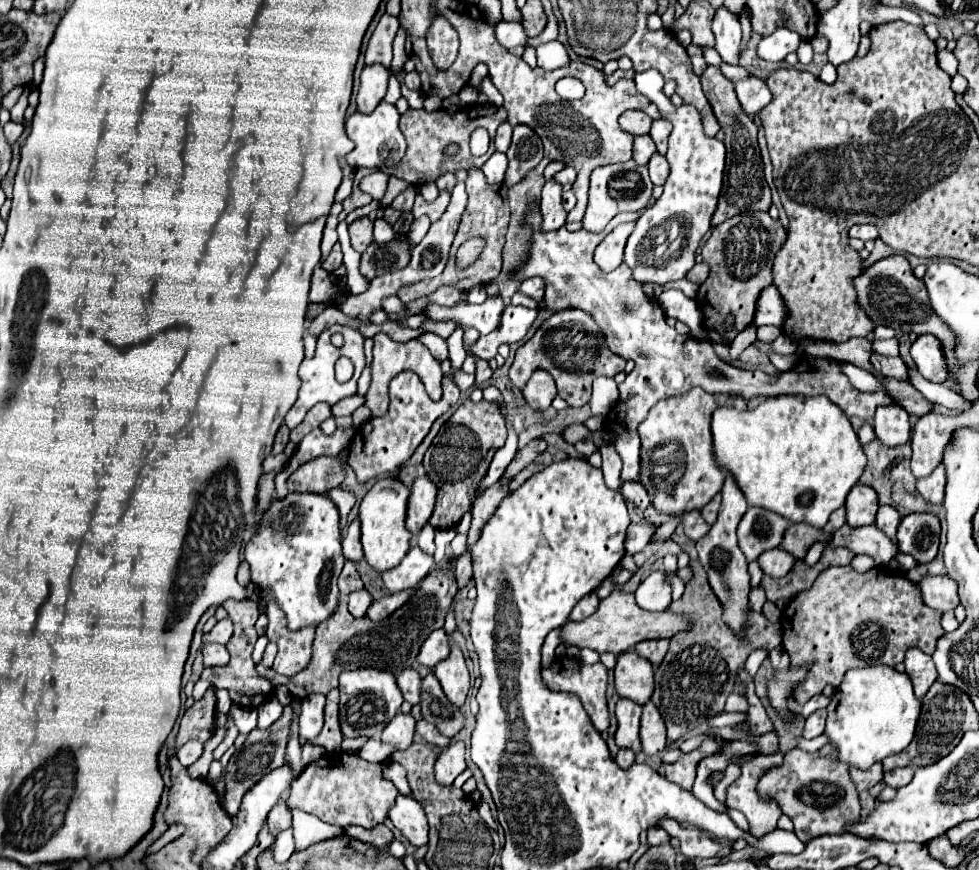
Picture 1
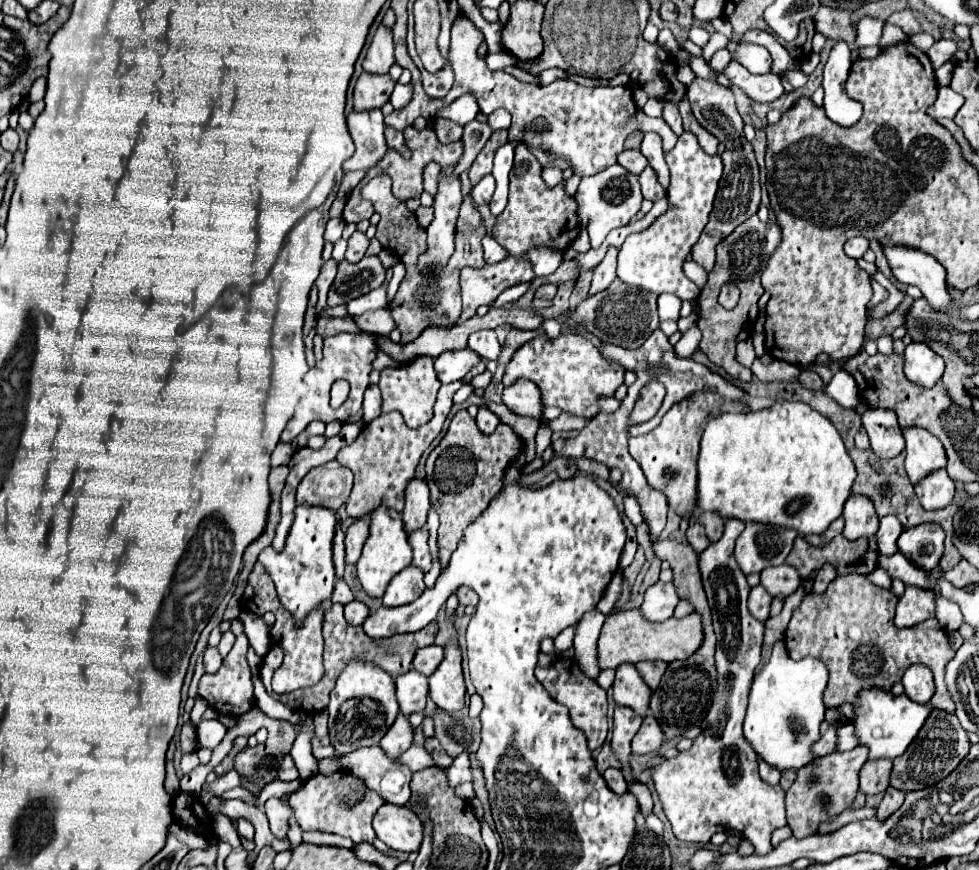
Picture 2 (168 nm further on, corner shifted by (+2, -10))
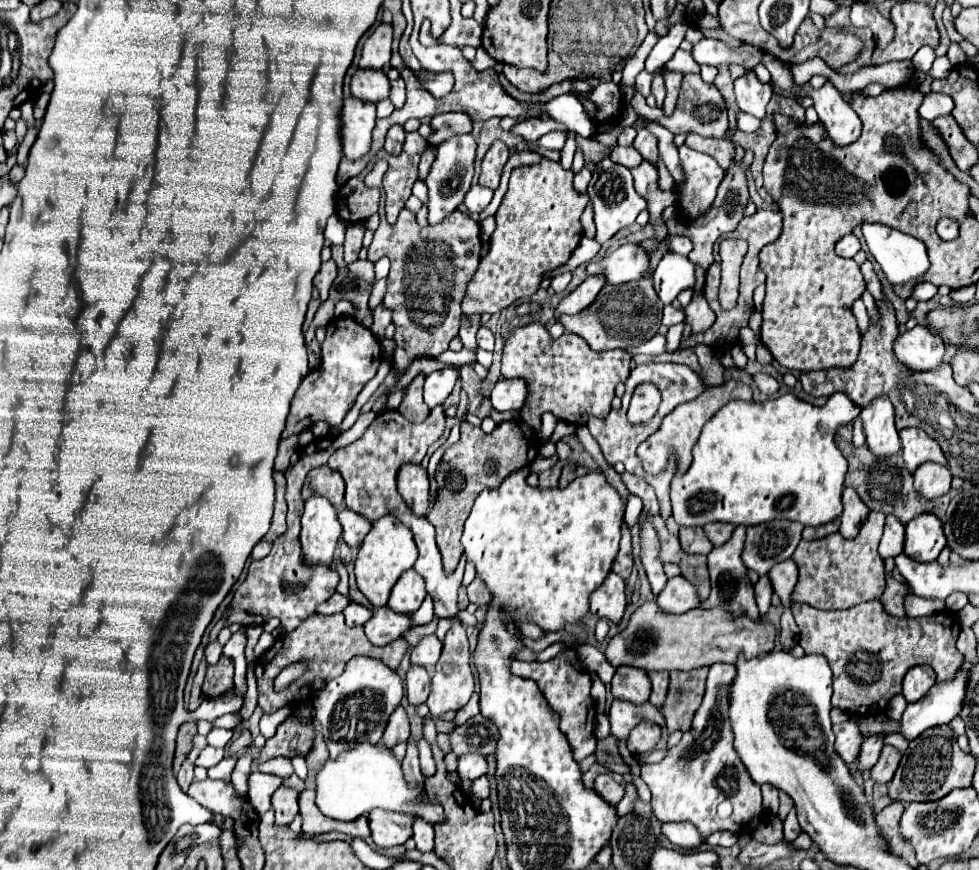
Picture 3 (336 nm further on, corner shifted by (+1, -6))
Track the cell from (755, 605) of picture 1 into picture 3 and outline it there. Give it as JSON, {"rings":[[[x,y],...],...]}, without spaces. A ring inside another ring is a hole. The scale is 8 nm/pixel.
{"rings":[[[760,576],[760,580],[756,582],[756,602],[760,608],[760,616],[764,616],[770,608],[770,598],[772,598],[772,584],[768,580],[768,576]]]}

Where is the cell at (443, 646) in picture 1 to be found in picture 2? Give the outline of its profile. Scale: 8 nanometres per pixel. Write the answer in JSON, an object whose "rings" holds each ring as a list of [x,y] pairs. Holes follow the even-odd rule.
{"rings":[[[429,646],[429,648],[421,648],[417,652],[417,656],[413,658],[413,668],[425,676],[431,676],[437,666],[441,664],[443,660],[443,648],[441,646]]]}

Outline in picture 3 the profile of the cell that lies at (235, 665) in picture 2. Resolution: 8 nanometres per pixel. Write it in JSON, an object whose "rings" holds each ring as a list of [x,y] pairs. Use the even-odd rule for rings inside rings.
{"rings":[[[226,656],[220,658],[216,666],[208,666],[206,680],[202,686],[202,692],[206,698],[218,698],[234,688],[234,662]]]}

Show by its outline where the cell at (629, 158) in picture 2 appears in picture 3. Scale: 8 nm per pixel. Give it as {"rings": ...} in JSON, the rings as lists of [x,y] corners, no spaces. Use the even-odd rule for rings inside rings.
{"rings":[[[614,146],[614,152],[610,152],[610,160],[616,164],[622,164],[626,168],[636,168],[642,162],[642,156],[636,152],[636,148]]]}

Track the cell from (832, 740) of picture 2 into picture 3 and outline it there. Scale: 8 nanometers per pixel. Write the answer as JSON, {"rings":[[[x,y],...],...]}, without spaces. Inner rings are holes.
{"rings":[[[842,722],[842,724],[834,724],[832,726],[834,734],[836,734],[836,742],[834,742],[834,750],[838,752],[838,756],[842,756],[842,760],[846,764],[852,764],[858,758],[860,752],[860,744],[862,744],[862,734],[856,722]]]}

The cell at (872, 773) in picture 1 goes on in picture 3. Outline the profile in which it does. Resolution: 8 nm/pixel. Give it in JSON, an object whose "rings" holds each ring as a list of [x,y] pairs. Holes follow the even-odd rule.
{"rings":[[[884,746],[882,748],[882,754],[878,758],[878,762],[874,764],[874,768],[870,770],[870,776],[876,784],[888,784],[898,768],[898,762],[900,762],[900,752],[892,746]]]}

